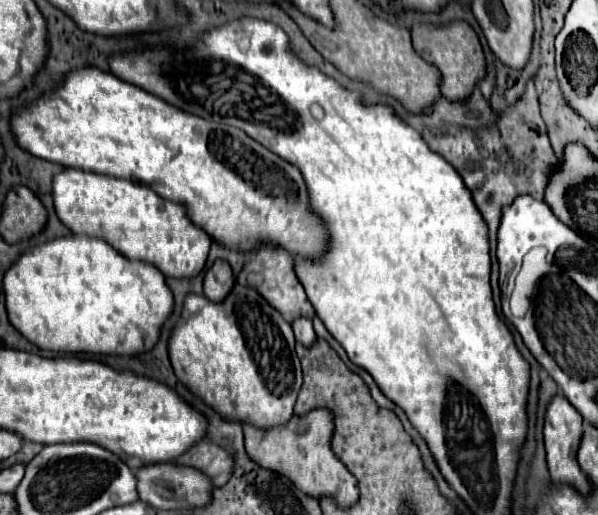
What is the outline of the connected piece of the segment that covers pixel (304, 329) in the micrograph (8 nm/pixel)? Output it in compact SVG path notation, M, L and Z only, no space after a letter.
M298 316L292 322L292 328L294 328L296 340L300 340L304 346L310 346L316 340L316 334L314 334L314 328L312 328L312 320L306 318L306 316Z

